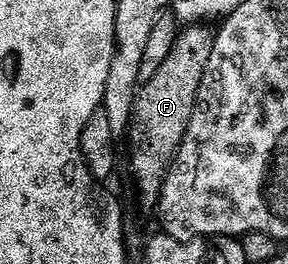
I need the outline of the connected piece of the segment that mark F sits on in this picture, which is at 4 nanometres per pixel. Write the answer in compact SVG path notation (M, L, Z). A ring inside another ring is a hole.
M191 25L185 30L182 30L177 36L175 45L171 49L171 53L167 57L167 61L163 61L163 65L159 65L159 73L155 73L155 77L151 77L147 82L138 90L136 101L136 112L132 118L131 136L133 135L133 171L137 174L137 187L141 190L141 199L147 206L156 208L161 198L161 191L165 187L165 178L169 175L169 172L173 169L173 164L177 161L177 154L181 152L181 146L185 140L185 134L187 129L191 125L193 120L193 111L197 108L197 98L201 92L201 87L205 84L205 74L209 68L209 62L213 56L213 40L215 38L214 32L205 25Z

